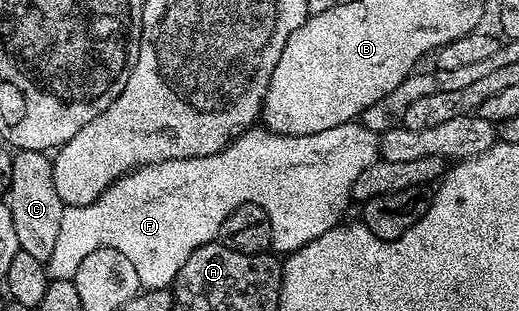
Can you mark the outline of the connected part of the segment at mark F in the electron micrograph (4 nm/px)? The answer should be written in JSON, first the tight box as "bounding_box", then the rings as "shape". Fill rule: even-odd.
{"bounding_box":[45,120,379,290],"shape":[[[357,120],[328,131],[295,137],[271,133],[262,127],[247,128],[216,155],[141,166],[125,177],[119,177],[92,203],[65,206],[60,219],[60,235],[56,235],[56,247],[52,247],[50,260],[45,262],[46,272],[53,280],[73,281],[80,263],[92,255],[92,251],[115,249],[132,259],[143,290],[167,290],[174,276],[177,278],[181,274],[188,255],[215,240],[224,219],[228,219],[228,215],[241,205],[249,204],[263,209],[269,217],[274,236],[273,248],[279,249],[277,252],[282,255],[295,253],[343,220],[342,212],[352,201],[352,183],[356,183],[364,167],[379,157],[379,134],[363,129]]]}

